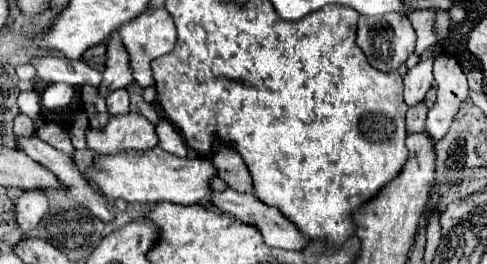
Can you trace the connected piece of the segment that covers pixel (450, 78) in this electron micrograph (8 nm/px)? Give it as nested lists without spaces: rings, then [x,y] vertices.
[[[440,55],[434,61],[434,81],[438,85],[438,99],[428,111],[426,135],[436,145],[446,135],[460,103],[468,97],[468,83],[458,61],[450,55]]]

